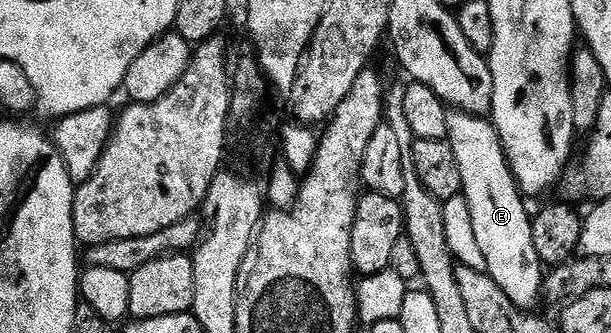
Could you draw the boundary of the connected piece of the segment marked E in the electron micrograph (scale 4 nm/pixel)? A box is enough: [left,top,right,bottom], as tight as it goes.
[448,110,544,311]

